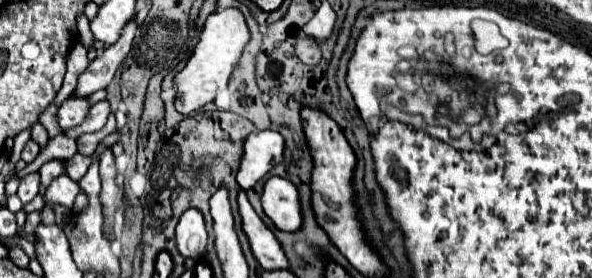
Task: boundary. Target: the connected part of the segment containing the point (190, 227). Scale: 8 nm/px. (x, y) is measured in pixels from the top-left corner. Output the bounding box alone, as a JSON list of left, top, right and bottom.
[175,209,207,257]

